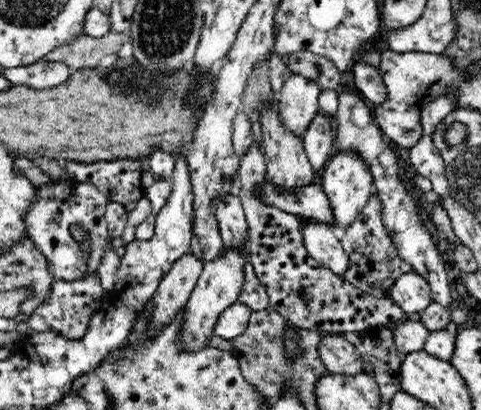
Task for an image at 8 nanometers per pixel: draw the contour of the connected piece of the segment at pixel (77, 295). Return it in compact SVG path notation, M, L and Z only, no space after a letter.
M98 273L78 281L55 280L50 287L50 297L29 314L27 325L30 332L54 332L58 336L72 340L82 338L92 315L102 309L105 294Z

